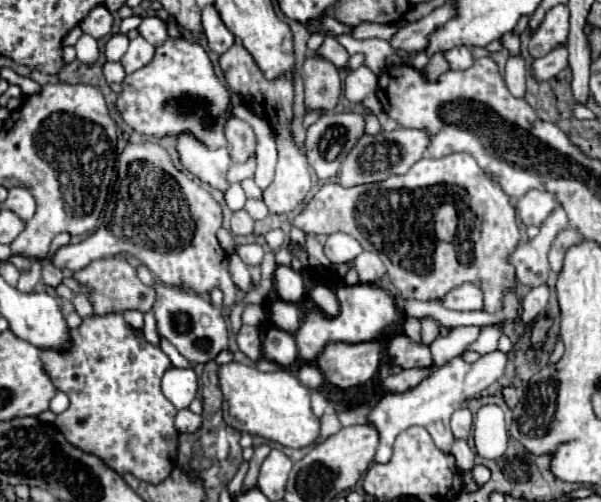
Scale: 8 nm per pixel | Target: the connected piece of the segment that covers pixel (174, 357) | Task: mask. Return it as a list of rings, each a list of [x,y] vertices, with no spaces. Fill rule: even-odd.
[[[161,339],[161,349],[167,353],[167,357],[171,359],[173,367],[177,367],[177,369],[189,369],[189,367],[193,367],[193,363],[189,363],[175,347],[171,347],[171,343],[167,343],[167,339]]]

